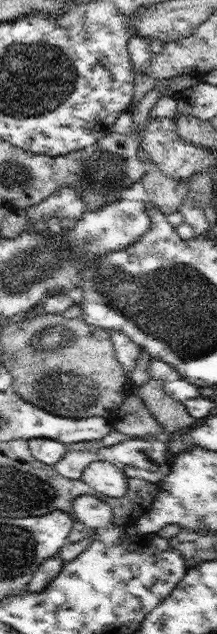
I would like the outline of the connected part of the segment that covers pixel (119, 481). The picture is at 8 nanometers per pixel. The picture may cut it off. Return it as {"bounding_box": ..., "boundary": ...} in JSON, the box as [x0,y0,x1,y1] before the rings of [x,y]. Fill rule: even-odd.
{"bounding_box":[81,461,128,498],"boundary":[[[108,461],[91,462],[81,474],[81,479],[96,492],[112,498],[124,498],[128,492],[128,477]]]}

